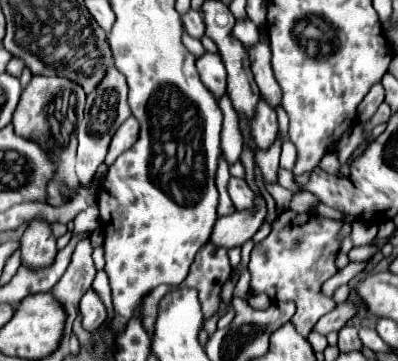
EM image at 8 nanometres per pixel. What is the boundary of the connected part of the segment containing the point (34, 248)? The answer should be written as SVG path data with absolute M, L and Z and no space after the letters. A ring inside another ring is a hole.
M46 220L28 222L26 232L20 240L22 250L22 264L28 264L30 268L42 268L54 262L56 256L56 240L52 236L50 224Z

